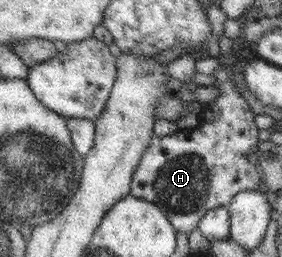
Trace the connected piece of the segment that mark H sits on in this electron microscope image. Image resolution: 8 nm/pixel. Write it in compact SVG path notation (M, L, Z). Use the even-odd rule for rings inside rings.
M225 59L222 65L216 67L211 76L214 78L213 86L218 89L218 97L210 104L202 104L201 114L199 116L198 125L184 132L176 130L173 134L166 137L150 138L148 148L142 152L140 161L135 167L132 174L129 195L142 199L148 203L160 207L164 215L168 218L170 225L175 231L188 234L192 229L196 229L198 220L204 216L204 212L212 208L228 207L236 193L242 191L257 191L261 183L261 172L256 170L255 164L249 163L247 155L256 151L256 146L259 142L257 133L259 130L254 123L255 114L249 109L246 104L246 99L240 95L235 89L233 83L233 75L231 75L230 67L240 68L240 63L237 59Z

